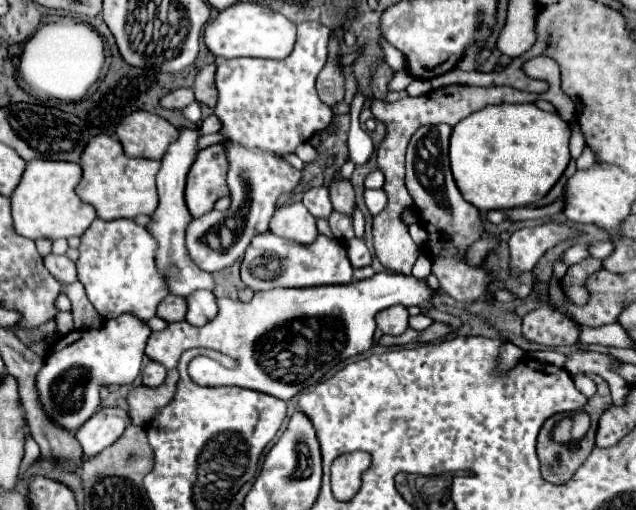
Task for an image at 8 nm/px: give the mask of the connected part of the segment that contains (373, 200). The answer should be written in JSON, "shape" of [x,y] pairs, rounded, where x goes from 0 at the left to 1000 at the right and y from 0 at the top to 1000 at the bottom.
{"shape":[[[575,371],[572,390],[575,390],[575,402],[579,402],[585,424],[594,422],[610,398],[610,386],[607,386],[604,371]]]}

